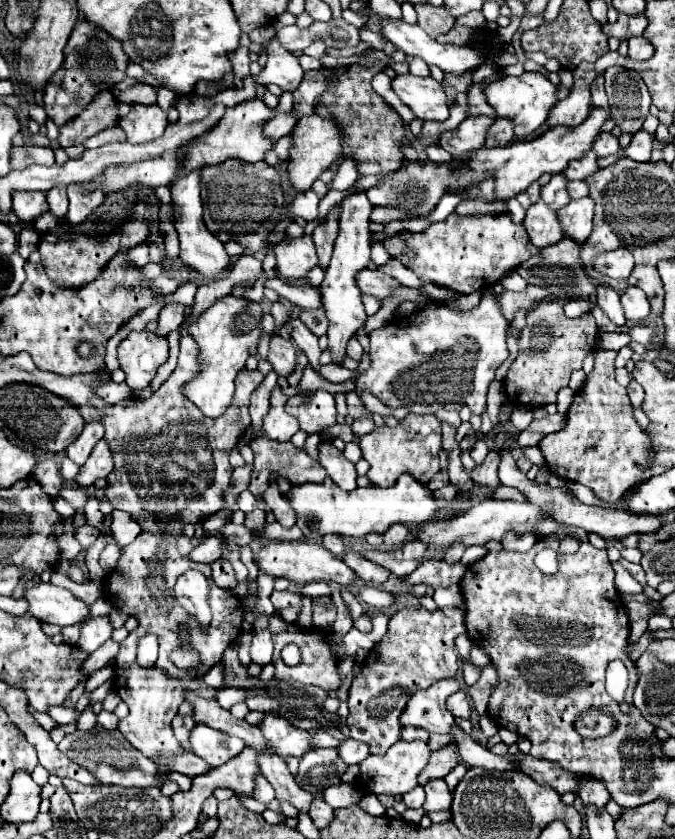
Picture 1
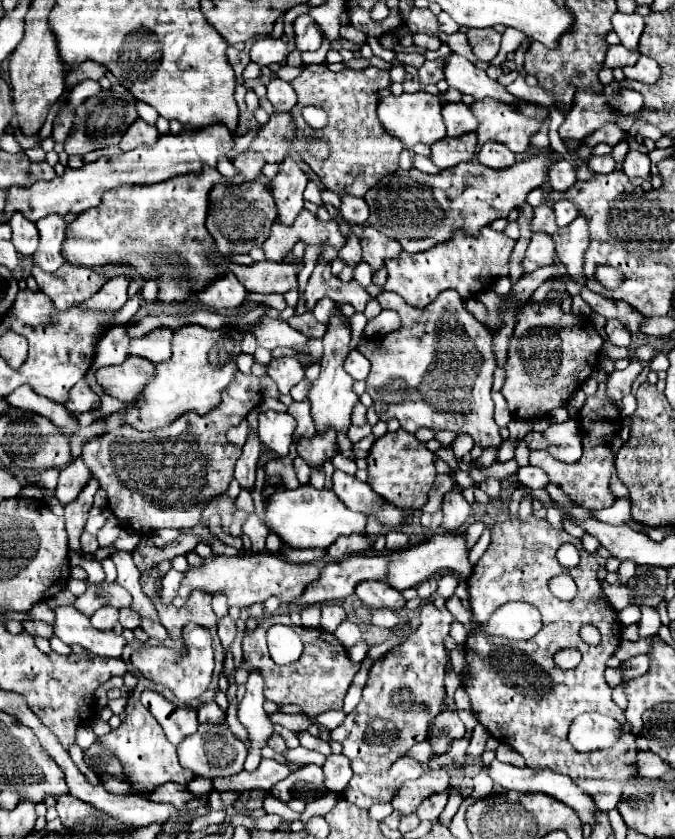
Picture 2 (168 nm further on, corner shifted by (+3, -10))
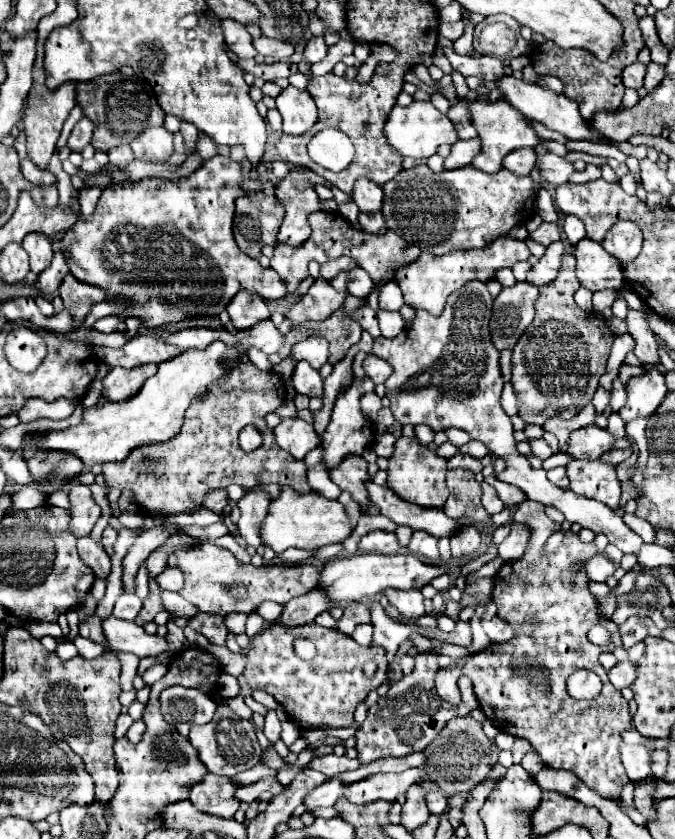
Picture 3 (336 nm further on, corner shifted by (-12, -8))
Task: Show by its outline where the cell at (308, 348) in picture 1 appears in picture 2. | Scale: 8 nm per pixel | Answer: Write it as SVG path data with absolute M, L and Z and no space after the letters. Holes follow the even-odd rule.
M263 319L253 333L257 337L257 345L269 351L275 347L305 347L309 341L309 337L301 335L281 319Z

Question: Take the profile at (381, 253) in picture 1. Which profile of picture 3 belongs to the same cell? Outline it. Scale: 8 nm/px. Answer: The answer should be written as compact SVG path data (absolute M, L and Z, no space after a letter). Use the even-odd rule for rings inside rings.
M388 281L388 283L380 289L378 307L384 309L384 311L398 311L402 305L404 305L404 299L402 299L400 287L398 287L394 281Z

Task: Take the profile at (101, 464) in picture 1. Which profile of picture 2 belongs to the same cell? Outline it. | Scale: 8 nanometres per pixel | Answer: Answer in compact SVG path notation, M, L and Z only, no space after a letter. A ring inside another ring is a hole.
M89 479L89 483L83 487L81 495L77 495L77 499L73 499L73 503L65 505L65 529L69 535L71 549L79 549L79 535L89 517L87 511L93 505L93 495L97 493L97 489L99 489L97 479Z

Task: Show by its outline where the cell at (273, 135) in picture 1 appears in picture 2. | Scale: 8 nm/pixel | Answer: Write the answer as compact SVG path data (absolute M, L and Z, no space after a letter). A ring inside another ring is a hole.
M243 151L237 155L235 163L239 169L239 175L233 179L225 179L219 175L217 169L205 167L201 175L181 175L177 179L169 179L165 183L157 185L123 185L115 191L105 193L99 207L91 207L89 211L81 213L73 223L67 227L67 239L63 243L63 257L73 265L85 265L85 267L101 267L107 263L123 263L131 265L135 269L137 277L143 279L157 279L159 281L159 299L161 301L185 301L189 293L201 291L209 281L223 275L225 271L233 271L237 279L245 285L251 293L287 293L289 289L297 287L297 273L301 269L301 263L297 261L261 261L253 263L251 267L233 265L225 257L221 257L215 249L215 243L211 235L205 229L205 217L207 217L207 195L213 187L213 183L243 183L243 181L255 181L261 175L261 169L265 165L263 153L259 151Z

